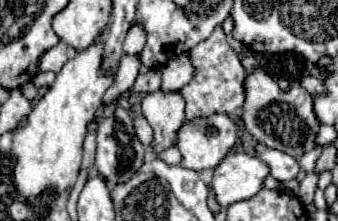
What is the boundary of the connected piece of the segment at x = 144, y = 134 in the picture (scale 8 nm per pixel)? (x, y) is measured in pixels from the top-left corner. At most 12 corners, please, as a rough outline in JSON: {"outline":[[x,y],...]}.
{"outline":[[135,116],[135,132],[141,144],[153,142],[153,128],[145,116]]}

